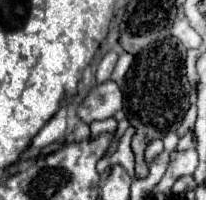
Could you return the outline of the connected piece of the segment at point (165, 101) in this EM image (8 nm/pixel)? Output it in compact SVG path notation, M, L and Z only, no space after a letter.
M168 36L164 40L146 46L146 50L134 56L134 64L130 66L122 92L124 92L124 112L130 124L136 128L132 136L132 152L136 156L136 176L148 176L148 164L144 162L144 148L154 138L164 138L168 130L174 130L182 124L182 118L188 110L188 92L190 84L186 80L186 48L174 38Z

